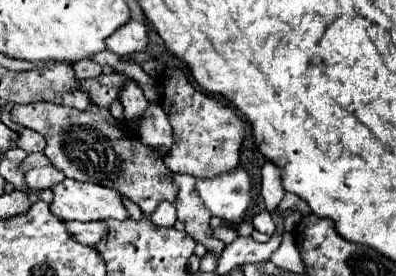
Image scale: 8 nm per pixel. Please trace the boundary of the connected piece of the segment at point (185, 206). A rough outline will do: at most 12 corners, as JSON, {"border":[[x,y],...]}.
{"border":[[173,173],[177,219],[185,233],[219,259],[211,213],[195,193],[195,177]]}

